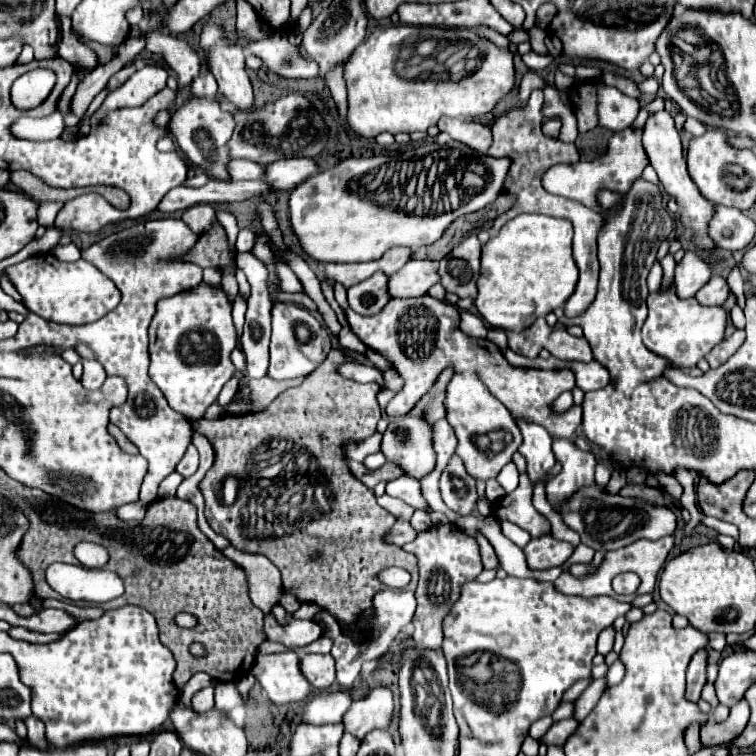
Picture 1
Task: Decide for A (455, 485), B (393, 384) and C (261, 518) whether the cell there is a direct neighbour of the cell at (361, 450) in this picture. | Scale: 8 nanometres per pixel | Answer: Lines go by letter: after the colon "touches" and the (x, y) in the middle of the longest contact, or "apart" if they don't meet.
A: apart
B: apart
C: touches (353, 439)

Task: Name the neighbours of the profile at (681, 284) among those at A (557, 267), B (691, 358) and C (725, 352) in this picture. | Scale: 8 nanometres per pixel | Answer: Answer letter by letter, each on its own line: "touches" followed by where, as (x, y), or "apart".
A: apart
B: touches (678, 295)
C: apart

